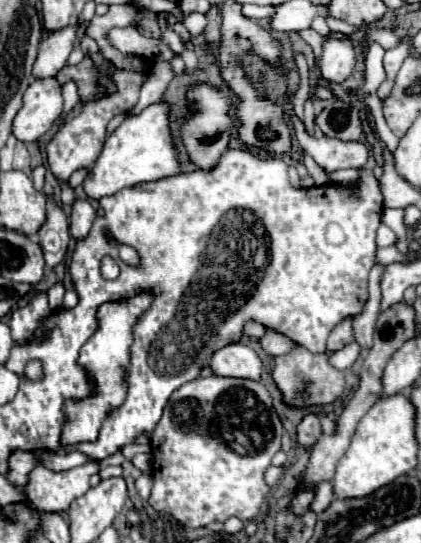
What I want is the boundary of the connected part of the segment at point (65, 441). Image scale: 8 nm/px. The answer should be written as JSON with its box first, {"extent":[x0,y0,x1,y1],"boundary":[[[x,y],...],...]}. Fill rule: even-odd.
{"extent":[61,291,153,445],"boundary":[[[139,291],[123,301],[107,301],[99,305],[99,325],[97,331],[89,337],[89,341],[79,351],[79,365],[87,371],[93,391],[89,397],[79,401],[65,401],[63,405],[63,433],[61,433],[61,445],[77,445],[85,441],[97,441],[99,429],[103,427],[103,421],[107,415],[121,407],[127,397],[127,369],[131,361],[131,345],[133,345],[133,327],[137,325],[139,317],[151,307],[153,293],[151,291]]]}

